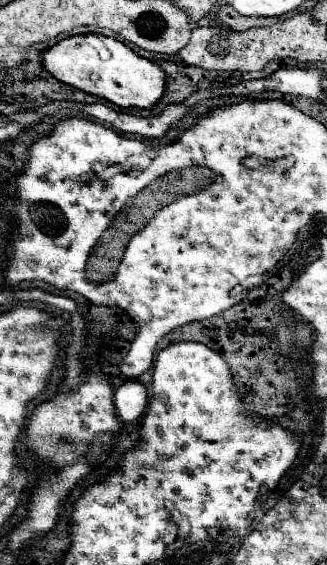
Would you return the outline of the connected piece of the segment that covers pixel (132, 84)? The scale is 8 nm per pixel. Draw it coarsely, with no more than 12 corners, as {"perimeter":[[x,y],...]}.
{"perimeter":[[70,36],[40,54],[60,82],[152,108],[164,70],[116,38]]}

